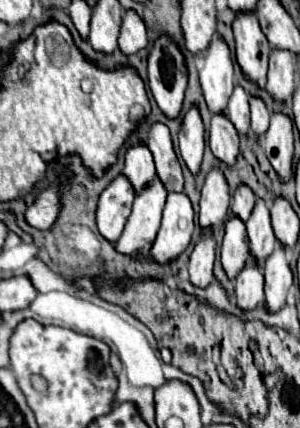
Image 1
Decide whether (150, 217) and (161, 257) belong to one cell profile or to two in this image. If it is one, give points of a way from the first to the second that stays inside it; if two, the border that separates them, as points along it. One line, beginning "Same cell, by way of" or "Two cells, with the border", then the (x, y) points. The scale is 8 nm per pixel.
Two cells, with the border (149, 254), (151, 246), (154, 244), (158, 231), (161, 227), (163, 210), (169, 192)

